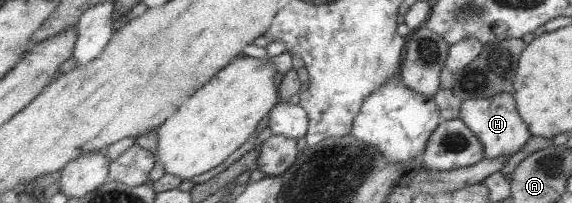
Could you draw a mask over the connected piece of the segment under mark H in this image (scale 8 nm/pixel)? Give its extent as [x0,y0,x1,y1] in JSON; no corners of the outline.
[459,93,530,158]

